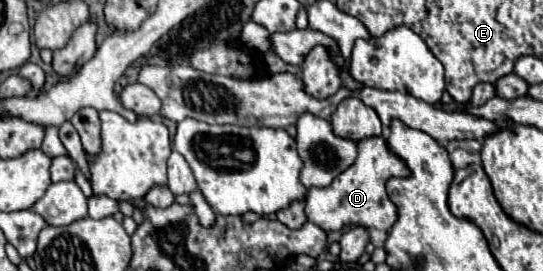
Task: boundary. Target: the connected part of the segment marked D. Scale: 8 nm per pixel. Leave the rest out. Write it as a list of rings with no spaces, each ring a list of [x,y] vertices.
[[[383,136],[365,138],[359,142],[359,156],[355,164],[339,174],[329,188],[309,188],[305,200],[307,220],[325,232],[341,230],[345,224],[361,224],[365,228],[387,232],[393,226],[393,220],[397,220],[397,206],[389,200],[385,184],[389,178],[405,176],[411,176],[409,168],[405,168],[405,162],[399,156],[393,156],[393,152],[389,152],[387,140]]]

